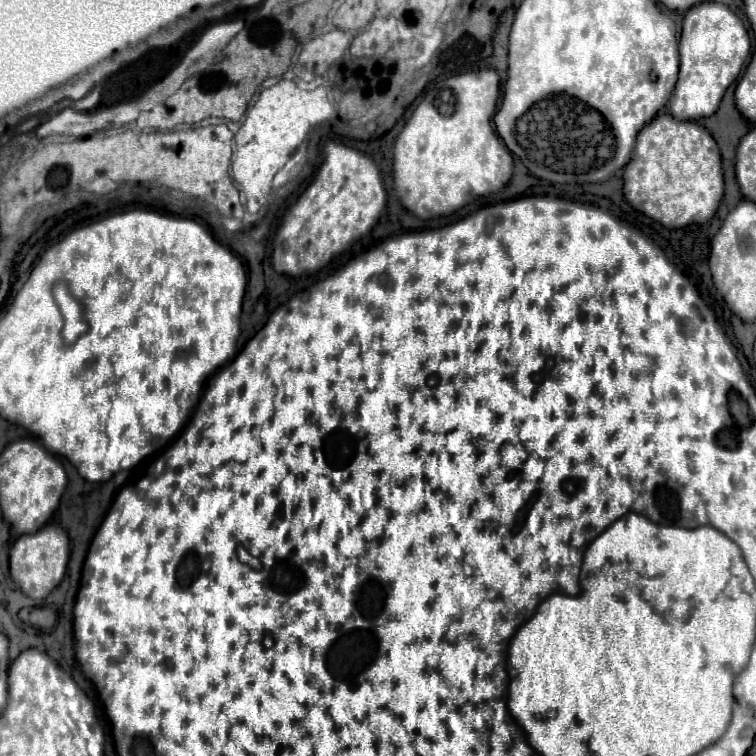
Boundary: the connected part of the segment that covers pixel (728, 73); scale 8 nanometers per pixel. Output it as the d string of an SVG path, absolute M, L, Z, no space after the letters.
M702 2L692 6L682 24L680 36L680 78L668 102L670 114L678 120L698 120L712 116L726 88L740 76L750 56L750 36L742 20L720 2Z

